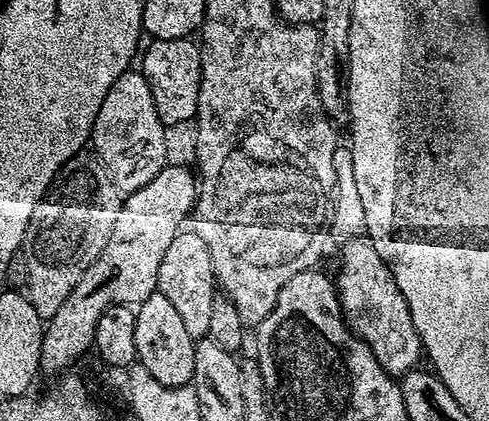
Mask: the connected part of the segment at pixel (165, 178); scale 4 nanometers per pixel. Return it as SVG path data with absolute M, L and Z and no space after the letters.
M165 165L150 185L142 185L142 189L123 196L118 221L114 221L106 249L102 249L96 260L84 270L70 297L62 301L62 309L47 320L40 358L45 376L67 372L71 363L78 362L87 351L93 350L98 317L102 317L106 309L117 305L138 305L146 301L146 297L157 294L158 265L162 265L170 241L180 234L180 222L183 219L185 222L196 206L198 179L189 171L184 167Z

